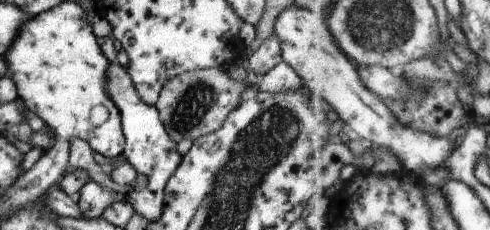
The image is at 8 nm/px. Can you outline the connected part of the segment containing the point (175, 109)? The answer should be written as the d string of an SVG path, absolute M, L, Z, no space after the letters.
M204 68L189 72L182 72L164 82L160 88L154 107L157 109L160 123L166 135L176 144L180 139L202 137L216 131L224 118L239 103L239 95L244 93L248 83L230 79L226 70Z

